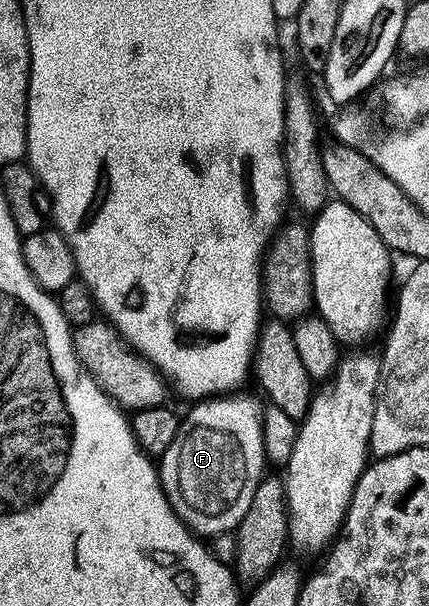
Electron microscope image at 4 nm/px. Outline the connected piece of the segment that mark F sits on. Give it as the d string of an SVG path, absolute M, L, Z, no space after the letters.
M243 393L225 394L195 402L190 407L192 409L187 415L181 418L179 435L175 437L174 442L170 443L170 447L168 447L158 459L157 473L164 494L166 494L172 508L175 509L176 514L178 514L180 521L183 522L192 533L195 533L196 536L202 539L209 539L208 537L226 532L229 534L236 529L238 523L242 521L242 516L246 515L246 512L249 511L251 500L254 499L254 492L257 490L258 486L260 486L260 482L263 481L266 471L264 470L264 465L266 466L267 453L264 445L262 408L260 409L259 403L254 398L242 394Z

